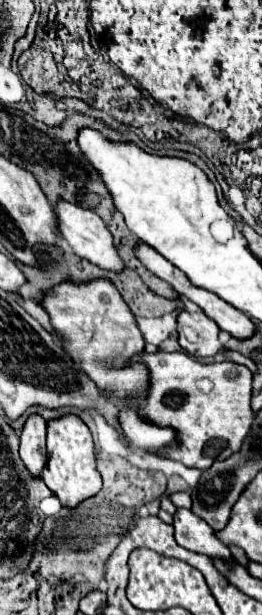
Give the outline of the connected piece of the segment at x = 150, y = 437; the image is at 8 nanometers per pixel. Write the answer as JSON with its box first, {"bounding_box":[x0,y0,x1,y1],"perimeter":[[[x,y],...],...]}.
{"bounding_box":[43,280,177,452],"perimeter":[[[93,280],[93,282],[63,282],[53,288],[53,294],[45,294],[43,308],[51,316],[51,324],[57,332],[63,334],[63,346],[69,356],[85,370],[85,374],[107,392],[113,402],[121,406],[121,428],[123,440],[129,448],[139,448],[145,452],[155,452],[161,446],[171,446],[177,442],[175,432],[171,428],[159,428],[145,422],[137,414],[137,404],[145,398],[145,390],[149,388],[149,372],[143,364],[131,364],[125,368],[117,368],[119,364],[127,364],[131,356],[141,354],[145,340],[135,322],[133,312],[125,306],[121,294],[113,288],[109,280]]]}

